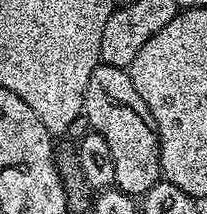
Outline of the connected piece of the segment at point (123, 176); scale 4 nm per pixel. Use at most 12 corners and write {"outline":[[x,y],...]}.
{"outline":[[99,64],[83,118],[107,140],[113,186],[162,181],[161,137],[129,71]]}

